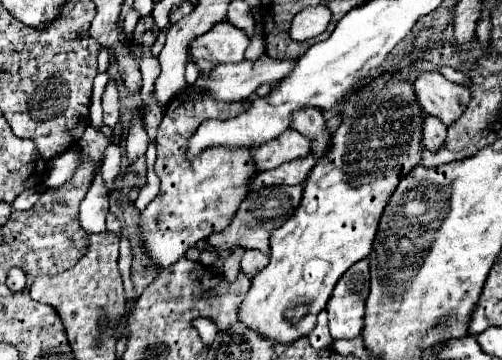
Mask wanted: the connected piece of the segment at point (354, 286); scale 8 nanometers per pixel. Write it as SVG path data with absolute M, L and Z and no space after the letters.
M358 261L350 273L338 281L326 311L330 317L332 339L354 339L364 327L364 305L370 291L370 263Z

